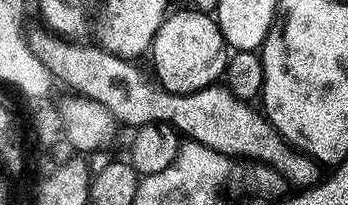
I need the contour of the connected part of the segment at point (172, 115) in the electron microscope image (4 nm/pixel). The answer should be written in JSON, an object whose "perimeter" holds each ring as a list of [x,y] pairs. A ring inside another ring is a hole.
{"perimeter":[[[37,24],[26,31],[28,47],[47,68],[54,79],[69,86],[80,97],[103,104],[120,125],[136,128],[153,122],[167,123],[188,139],[205,145],[230,158],[249,158],[252,162],[273,166],[296,189],[309,189],[322,181],[322,165],[309,154],[290,145],[262,111],[251,107],[225,84],[213,83],[199,92],[173,94],[148,78],[130,59],[108,53],[96,44],[85,45],[69,41],[61,35]]]}

